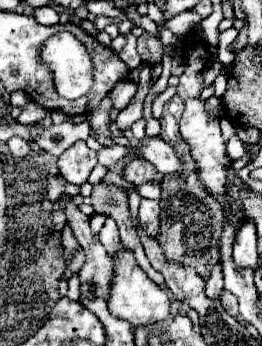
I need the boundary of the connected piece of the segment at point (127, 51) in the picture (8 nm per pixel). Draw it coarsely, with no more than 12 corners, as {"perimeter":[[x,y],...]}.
{"perimeter":[[126,34],[126,44],[118,56],[130,70],[142,64],[136,52],[136,38]]}

